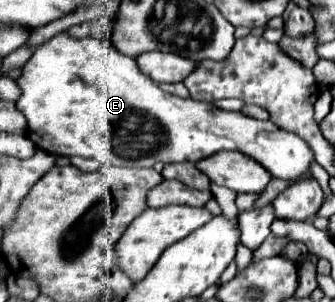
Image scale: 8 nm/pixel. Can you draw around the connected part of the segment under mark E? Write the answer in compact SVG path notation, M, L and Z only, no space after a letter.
M67 32L53 36L49 42L37 46L23 68L17 84L23 96L17 100L19 112L27 118L27 136L31 142L55 156L83 156L97 158L103 164L117 166L153 166L155 162L199 162L219 150L237 150L261 162L275 178L299 180L305 178L315 162L311 146L297 134L281 130L273 122L261 122L241 112L217 110L209 102L183 100L163 92L151 78L141 74L131 56L121 54L109 40L101 38L73 38Z

